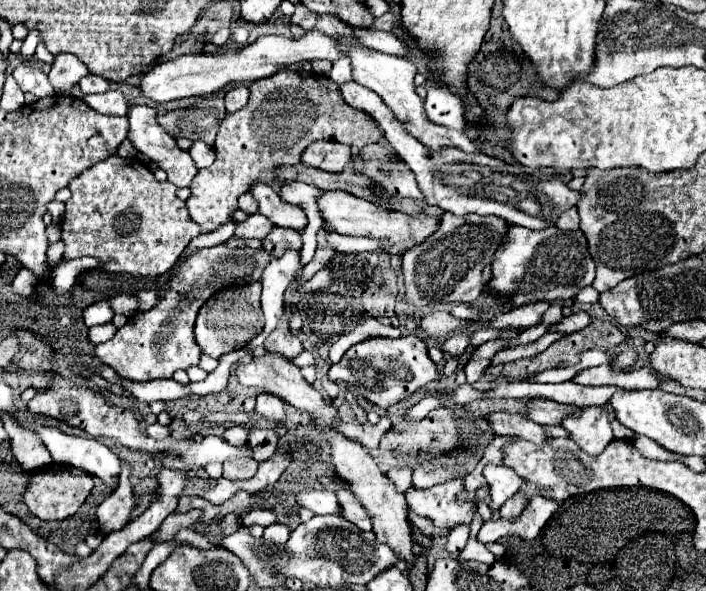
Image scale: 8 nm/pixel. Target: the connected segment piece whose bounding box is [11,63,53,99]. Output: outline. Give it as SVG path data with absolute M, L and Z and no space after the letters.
M21 63L15 67L15 71L11 75L15 77L21 91L25 91L25 93L33 93L39 99L53 95L53 87L51 87L47 75L37 67L29 67L29 65Z

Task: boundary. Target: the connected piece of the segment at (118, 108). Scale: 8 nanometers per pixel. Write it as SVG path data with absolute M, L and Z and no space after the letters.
M117 87L109 89L105 93L99 93L99 95L83 95L83 101L91 109L95 109L97 113L103 113L103 115L123 117L127 113L127 99Z

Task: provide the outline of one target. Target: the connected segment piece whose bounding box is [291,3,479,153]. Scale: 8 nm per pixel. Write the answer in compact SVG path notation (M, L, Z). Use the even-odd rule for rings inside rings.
M297 3L295 5L295 13L291 17L293 23L301 25L303 29L319 29L331 37L337 37L339 39L339 45L343 51L347 51L349 59L351 59L351 65L353 65L353 79L357 83L361 83L363 87L375 91L391 109L393 113L397 115L397 119L405 125L405 129L417 137L421 143L425 143L427 147L431 149L439 149L439 147L445 147L445 145L451 145L451 147L459 147L467 153L475 153L479 151L475 147L475 143L463 133L463 131L455 131L455 129L447 129L447 127L439 127L439 125L433 125L427 117L425 117L425 111L423 111L423 99L415 93L415 75L417 75L417 67L415 63L411 63L409 59L401 59L401 57L395 57L395 55L385 55L385 53L377 53L377 51L371 51L371 49L365 49L361 47L353 35L351 35L351 29L349 25L345 25L341 19L333 17L333 15L317 15L313 11L309 11L305 5Z

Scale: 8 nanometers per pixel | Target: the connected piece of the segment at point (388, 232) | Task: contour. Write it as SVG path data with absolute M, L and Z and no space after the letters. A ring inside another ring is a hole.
M343 189L321 191L321 195L317 197L317 205L323 223L329 225L339 235L387 237L391 241L391 249L387 251L389 255L403 255L407 249L415 247L417 243L423 243L433 231L437 231L437 223L439 223L439 219L429 215L405 215L399 211L383 211L371 201L359 199L353 193L347 193Z

